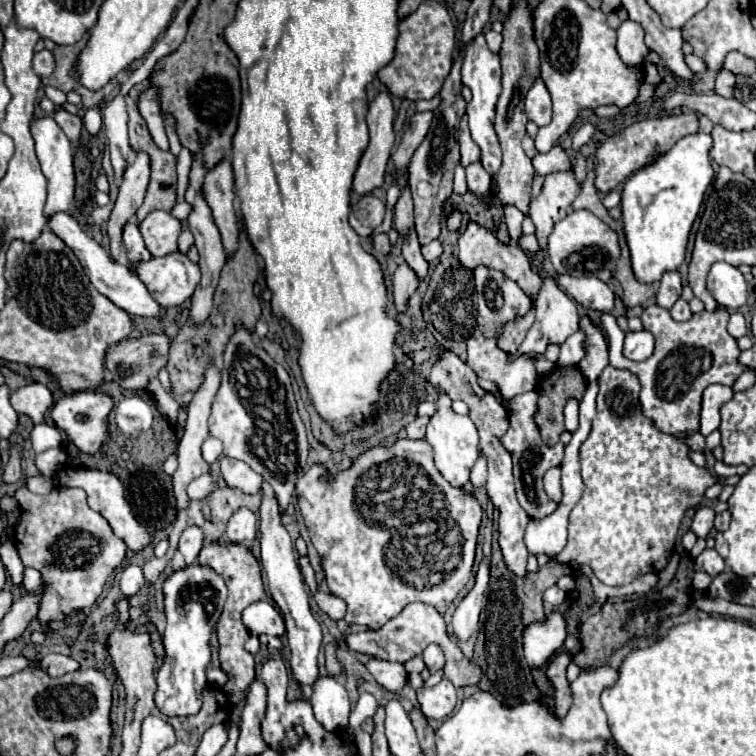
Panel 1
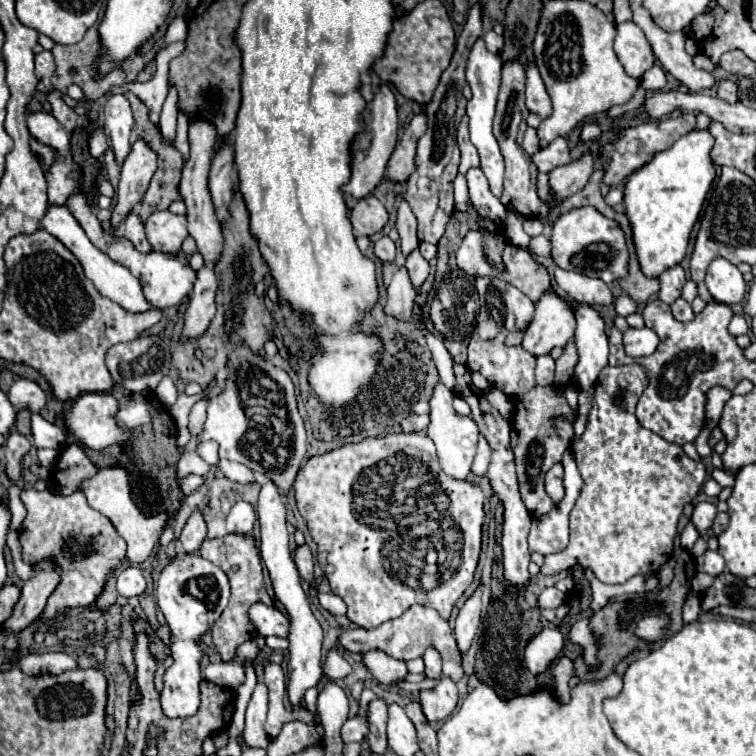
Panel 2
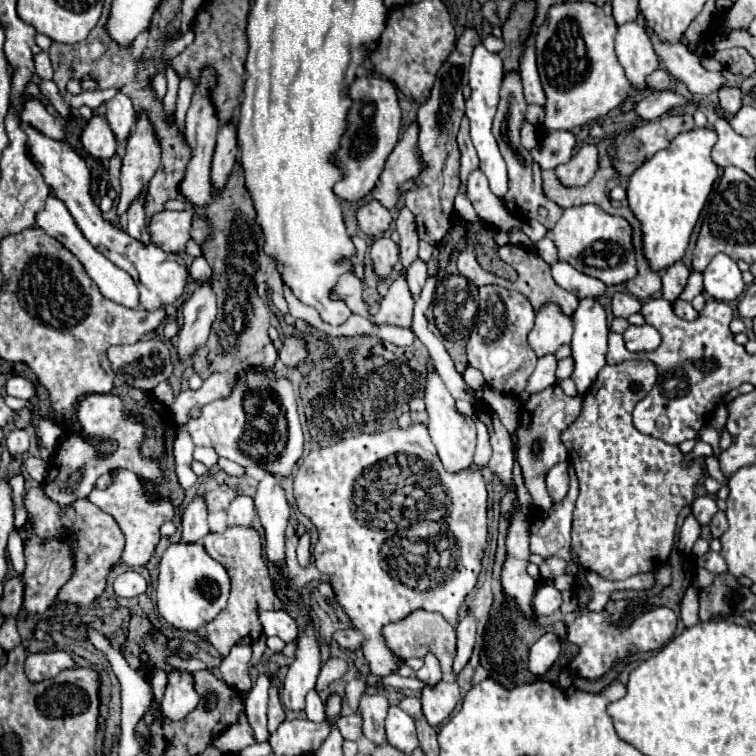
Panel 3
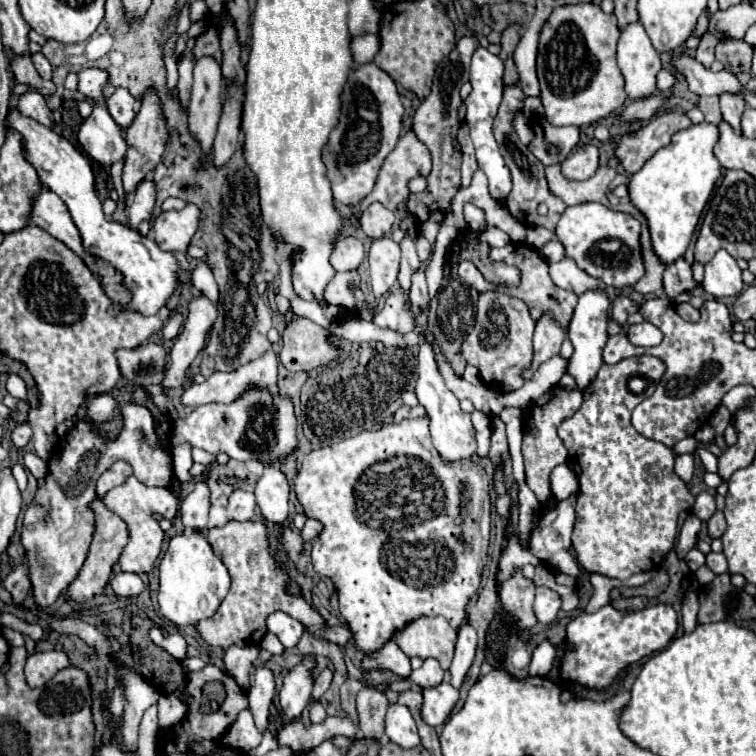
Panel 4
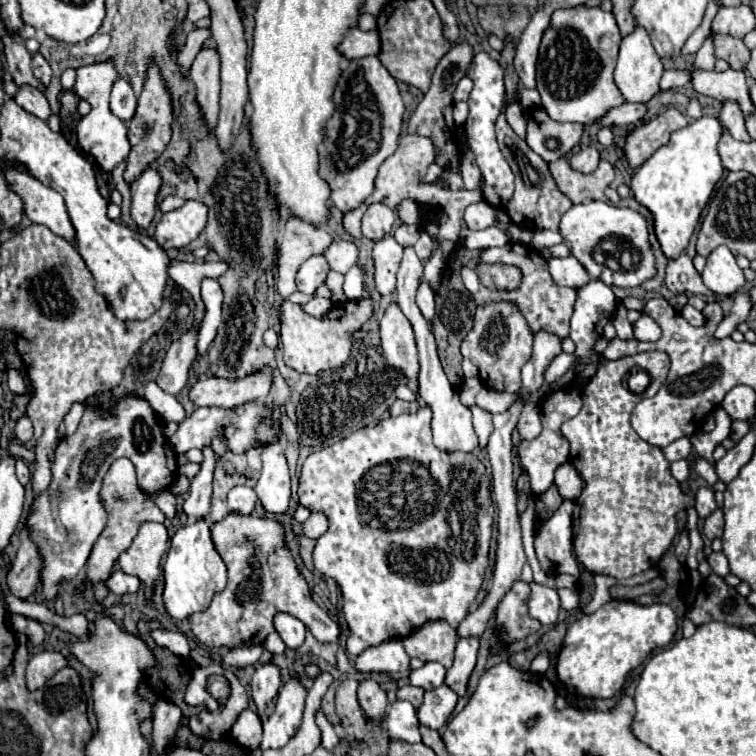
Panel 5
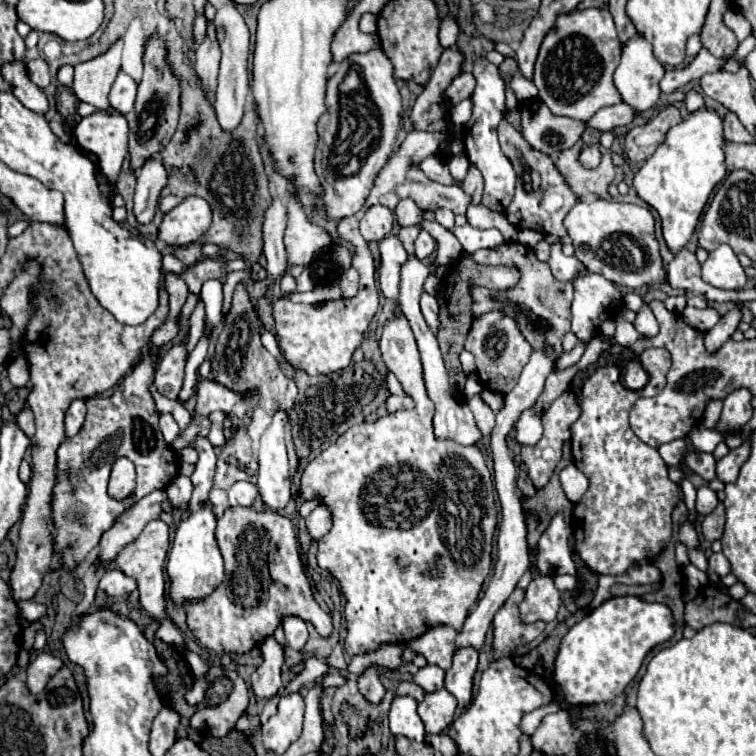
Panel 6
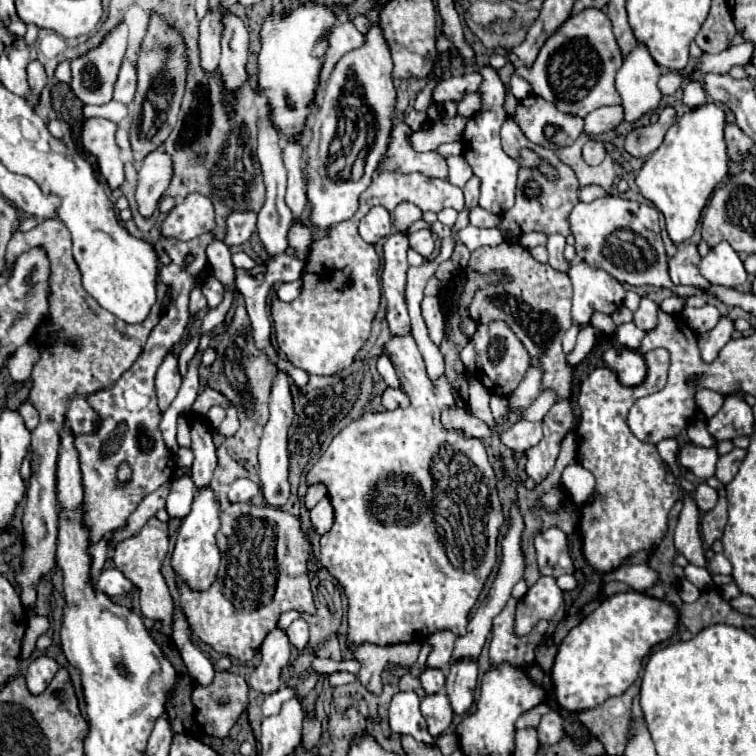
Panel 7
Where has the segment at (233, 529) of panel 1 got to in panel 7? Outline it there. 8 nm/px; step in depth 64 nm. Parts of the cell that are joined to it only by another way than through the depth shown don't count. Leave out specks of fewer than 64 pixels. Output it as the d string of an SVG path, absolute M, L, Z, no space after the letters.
M238 478L230 484L228 498L230 502L250 502L260 492L260 486L250 478Z

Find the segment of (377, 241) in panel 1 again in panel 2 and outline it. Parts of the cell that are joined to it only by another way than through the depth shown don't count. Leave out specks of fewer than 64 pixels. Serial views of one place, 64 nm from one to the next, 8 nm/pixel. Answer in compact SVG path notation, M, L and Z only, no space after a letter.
M382 236L376 244L374 244L374 254L380 262L392 262L396 258L396 246L388 236Z

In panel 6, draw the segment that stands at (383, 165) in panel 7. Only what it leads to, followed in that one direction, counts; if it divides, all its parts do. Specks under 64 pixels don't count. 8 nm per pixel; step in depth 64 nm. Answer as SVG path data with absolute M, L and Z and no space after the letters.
M428 156L426 160L422 160L422 162L418 162L418 164L414 164L416 168L420 168L430 180L434 180L434 182L440 182L440 184L454 184L452 182L452 176L450 176L450 172L448 172L448 166L446 166L446 162L444 162L444 158L440 158L440 156Z

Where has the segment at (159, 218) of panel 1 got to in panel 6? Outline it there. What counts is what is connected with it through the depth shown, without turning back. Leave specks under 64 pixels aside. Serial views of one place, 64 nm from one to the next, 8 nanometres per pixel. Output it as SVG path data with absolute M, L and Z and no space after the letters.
M200 196L184 198L174 210L170 210L160 228L158 238L168 246L186 246L196 242L212 224L212 210Z

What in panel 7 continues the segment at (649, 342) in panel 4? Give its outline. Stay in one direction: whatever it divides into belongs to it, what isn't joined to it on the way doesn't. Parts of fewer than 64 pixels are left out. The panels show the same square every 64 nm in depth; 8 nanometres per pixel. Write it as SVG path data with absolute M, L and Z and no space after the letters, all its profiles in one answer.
M642 296L640 300L640 306L638 310L634 312L634 324L642 330L654 330L656 328L656 322L658 322L658 312L660 312L660 306L650 300L648 296Z

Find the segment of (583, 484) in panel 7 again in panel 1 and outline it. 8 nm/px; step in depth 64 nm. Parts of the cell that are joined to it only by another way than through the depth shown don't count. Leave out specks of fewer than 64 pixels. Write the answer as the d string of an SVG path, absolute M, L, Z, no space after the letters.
M554 466L554 468L550 468L550 470L544 474L544 490L546 490L546 494L548 494L554 502L560 502L560 498L562 498L560 466Z

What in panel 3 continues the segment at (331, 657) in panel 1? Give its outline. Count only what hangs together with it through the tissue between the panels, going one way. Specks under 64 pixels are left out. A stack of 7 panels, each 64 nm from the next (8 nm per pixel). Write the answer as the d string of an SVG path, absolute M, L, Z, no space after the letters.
M330 658L320 670L320 676L316 682L316 692L322 692L324 688L328 688L328 684L338 680L346 670L348 670L348 664L342 658Z

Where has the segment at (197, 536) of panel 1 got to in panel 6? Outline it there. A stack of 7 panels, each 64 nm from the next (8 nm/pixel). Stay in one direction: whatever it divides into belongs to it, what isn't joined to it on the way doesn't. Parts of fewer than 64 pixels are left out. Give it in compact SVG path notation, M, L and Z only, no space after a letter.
M196 436L194 448L198 452L198 462L196 462L196 468L192 474L194 492L192 492L192 500L190 500L190 510L192 510L192 506L200 506L200 502L208 502L208 492L212 488L212 478L216 472L216 452L214 452L214 446L210 444L210 440L204 436Z

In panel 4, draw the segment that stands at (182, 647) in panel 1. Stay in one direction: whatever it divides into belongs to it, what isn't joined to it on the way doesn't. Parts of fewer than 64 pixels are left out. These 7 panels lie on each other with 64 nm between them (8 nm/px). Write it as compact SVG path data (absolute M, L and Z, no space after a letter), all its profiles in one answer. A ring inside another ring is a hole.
M184 530L170 538L168 550L160 562L160 592L158 604L160 612L172 620L176 626L196 624L208 618L220 606L224 594L230 588L230 576L222 560L212 552L208 538L200 530ZM178 692L158 700L158 728L168 730L170 726L176 726L184 718L186 710L188 706L178 698Z

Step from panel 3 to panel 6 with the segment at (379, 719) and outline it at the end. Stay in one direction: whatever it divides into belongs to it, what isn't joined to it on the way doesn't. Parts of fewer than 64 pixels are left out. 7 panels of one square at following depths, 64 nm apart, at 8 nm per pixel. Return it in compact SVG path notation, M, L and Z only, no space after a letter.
M368 666L360 676L358 676L358 686L364 698L370 702L380 702L386 690L382 690L382 682L378 678L378 666Z

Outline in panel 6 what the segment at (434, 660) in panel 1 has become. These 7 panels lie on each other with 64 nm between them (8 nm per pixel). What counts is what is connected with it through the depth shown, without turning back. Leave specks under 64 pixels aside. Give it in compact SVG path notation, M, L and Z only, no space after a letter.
M424 666L414 674L414 682L422 686L426 692L436 692L444 688L444 670L438 666Z

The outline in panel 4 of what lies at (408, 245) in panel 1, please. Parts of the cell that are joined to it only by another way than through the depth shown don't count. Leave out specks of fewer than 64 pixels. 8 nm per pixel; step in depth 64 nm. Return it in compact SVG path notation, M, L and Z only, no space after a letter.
M424 268L416 270L414 278L412 278L412 288L410 288L410 298L412 304L424 312L430 312L430 296L428 296L428 286L426 286L426 278L424 278Z

